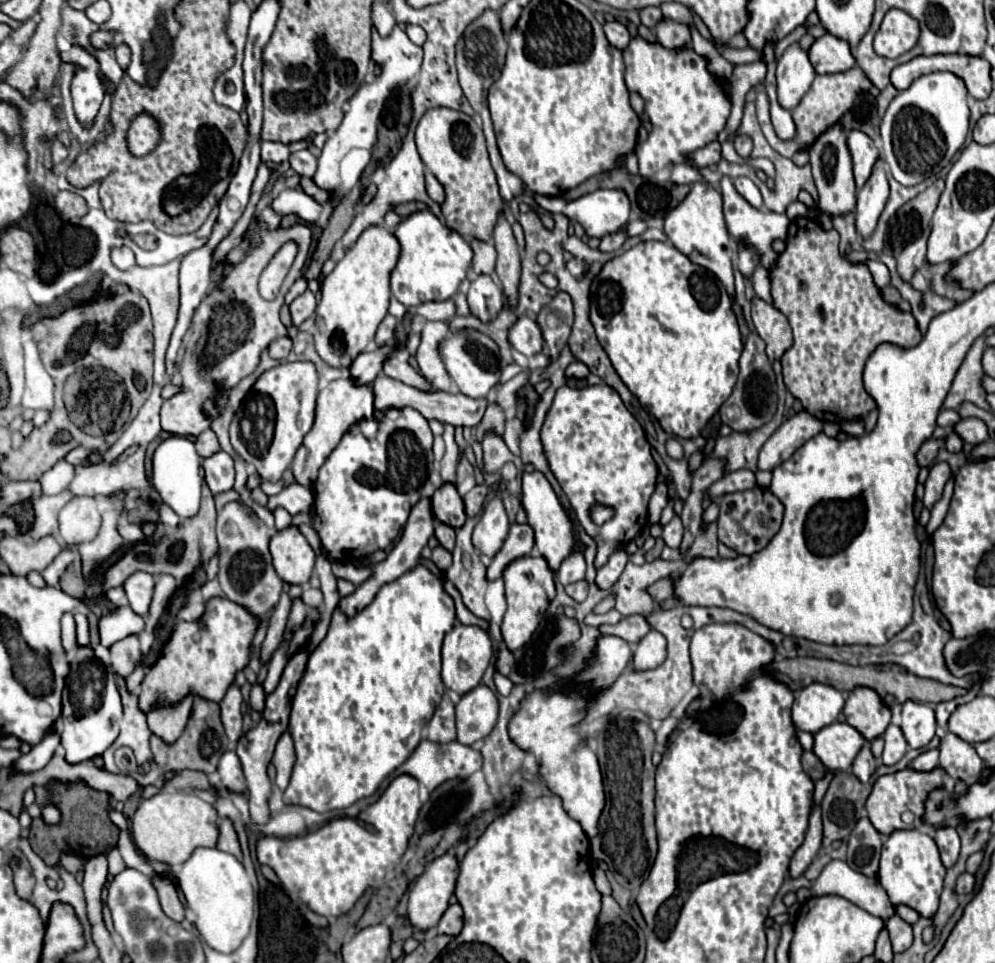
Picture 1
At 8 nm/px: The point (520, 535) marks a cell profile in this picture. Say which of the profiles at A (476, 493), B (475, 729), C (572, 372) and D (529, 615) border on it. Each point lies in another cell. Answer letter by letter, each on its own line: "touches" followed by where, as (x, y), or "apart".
A: apart
B: apart
C: apart
D: touches (512, 561)

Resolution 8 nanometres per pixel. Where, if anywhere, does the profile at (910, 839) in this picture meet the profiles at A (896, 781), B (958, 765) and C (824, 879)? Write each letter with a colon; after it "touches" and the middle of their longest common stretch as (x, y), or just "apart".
A: touches (902, 829)
B: apart
C: touches (886, 892)

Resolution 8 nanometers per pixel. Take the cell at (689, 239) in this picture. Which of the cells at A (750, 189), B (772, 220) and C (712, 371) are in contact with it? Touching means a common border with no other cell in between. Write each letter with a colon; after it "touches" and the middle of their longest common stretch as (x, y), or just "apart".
A: apart
B: touches (723, 216)
C: touches (701, 266)

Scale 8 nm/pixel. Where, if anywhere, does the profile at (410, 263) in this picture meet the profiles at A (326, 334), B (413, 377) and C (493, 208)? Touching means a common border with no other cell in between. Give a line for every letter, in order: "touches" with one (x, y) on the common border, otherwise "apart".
A: touches (396, 262)
B: apart
C: touches (452, 229)

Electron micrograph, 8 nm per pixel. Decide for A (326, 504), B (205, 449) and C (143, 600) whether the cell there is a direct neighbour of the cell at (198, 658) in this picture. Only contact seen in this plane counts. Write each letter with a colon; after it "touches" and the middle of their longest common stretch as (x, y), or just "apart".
A: apart
B: apart
C: apart

